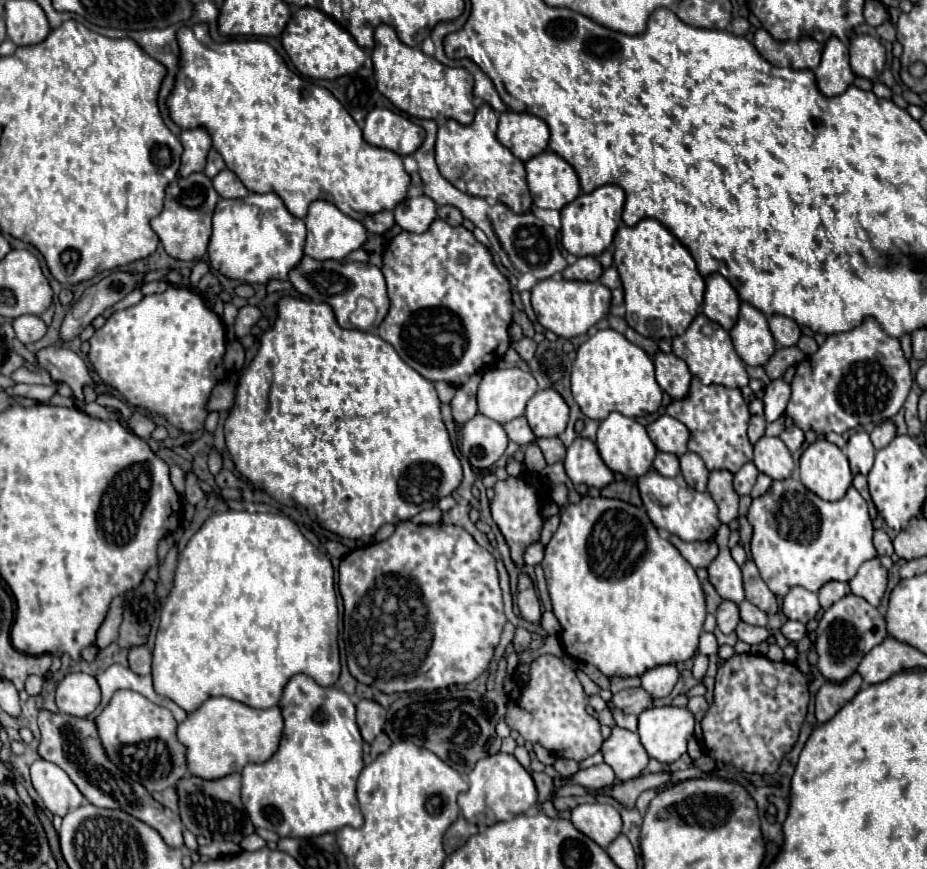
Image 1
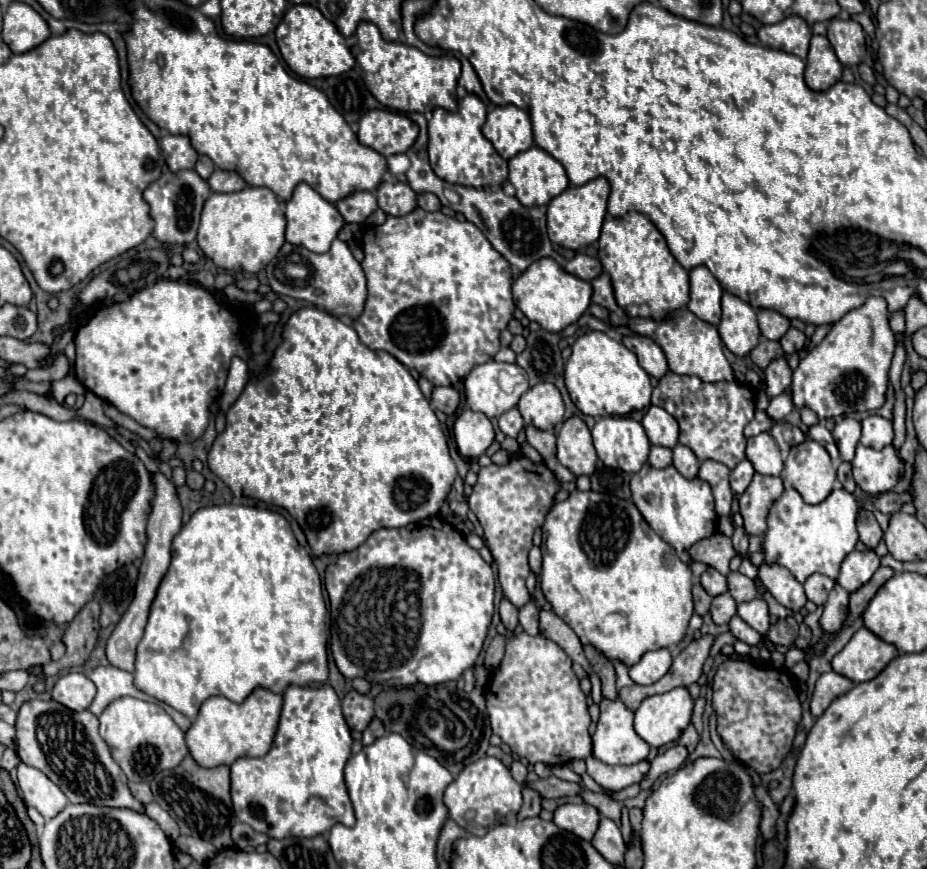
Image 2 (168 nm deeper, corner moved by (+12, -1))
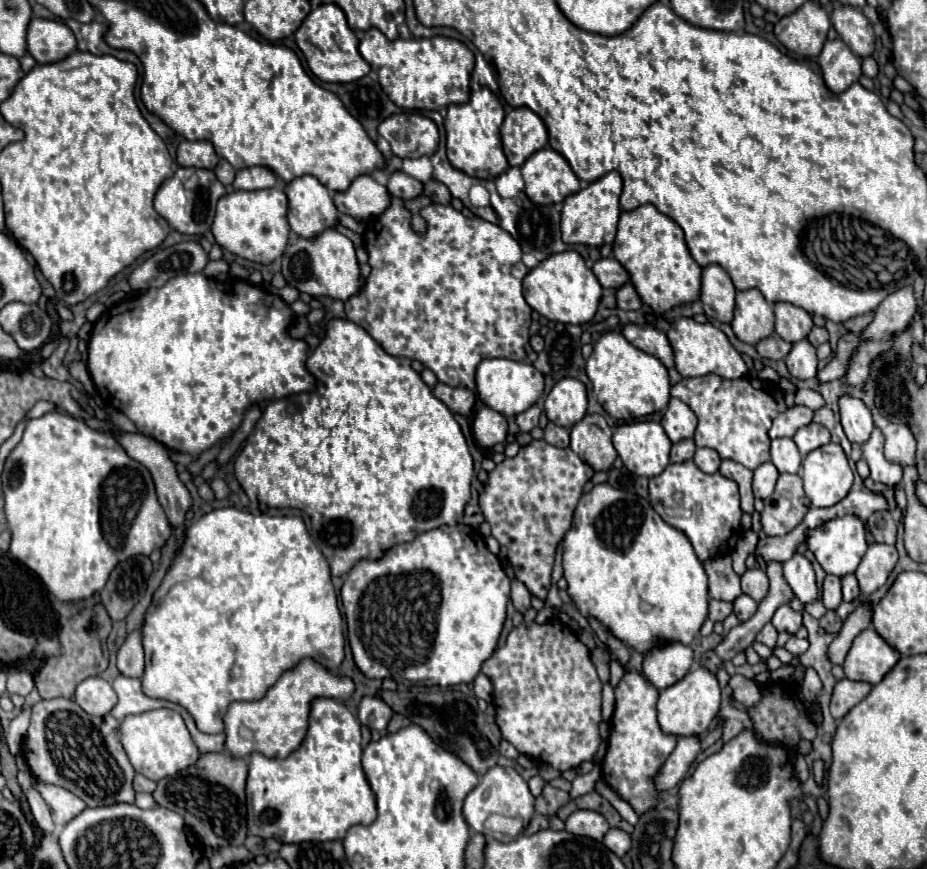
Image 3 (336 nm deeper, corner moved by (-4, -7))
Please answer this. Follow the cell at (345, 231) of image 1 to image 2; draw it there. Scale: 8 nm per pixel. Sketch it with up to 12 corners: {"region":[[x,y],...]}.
{"region":[[306,182],[286,212],[286,240],[328,252],[344,218]]}

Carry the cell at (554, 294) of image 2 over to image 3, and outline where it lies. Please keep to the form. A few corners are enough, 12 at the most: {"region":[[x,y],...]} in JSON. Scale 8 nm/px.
{"region":[[552,254],[524,278],[530,308],[588,324],[602,286],[582,256]]}

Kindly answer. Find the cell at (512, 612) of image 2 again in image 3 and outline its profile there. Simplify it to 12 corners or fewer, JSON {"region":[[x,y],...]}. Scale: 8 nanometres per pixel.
{"region":[[512,582],[512,604],[524,614],[530,608],[530,592]]}

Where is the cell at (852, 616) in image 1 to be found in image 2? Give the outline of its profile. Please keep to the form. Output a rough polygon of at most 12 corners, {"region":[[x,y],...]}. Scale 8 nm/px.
{"region":[[836,582],[820,618],[824,632],[840,632],[848,592]]}

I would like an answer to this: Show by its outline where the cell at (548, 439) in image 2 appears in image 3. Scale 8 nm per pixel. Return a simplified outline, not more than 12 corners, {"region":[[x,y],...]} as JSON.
{"region":[[548,422],[544,440],[556,448],[568,448],[570,432]]}

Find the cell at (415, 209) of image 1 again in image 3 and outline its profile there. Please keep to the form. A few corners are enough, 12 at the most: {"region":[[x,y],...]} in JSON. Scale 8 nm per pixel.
{"region":[[394,172],[388,192],[400,200],[418,198],[422,182],[404,172]]}

